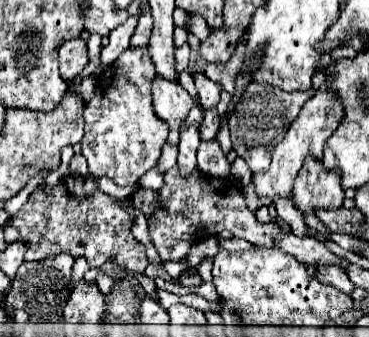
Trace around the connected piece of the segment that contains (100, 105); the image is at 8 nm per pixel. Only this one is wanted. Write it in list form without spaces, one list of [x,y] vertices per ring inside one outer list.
[[[128,47],[96,81],[94,97],[86,103],[86,133],[82,137],[82,155],[92,175],[106,175],[116,185],[132,187],[158,163],[168,129],[152,109],[150,83],[156,75],[146,47]]]

